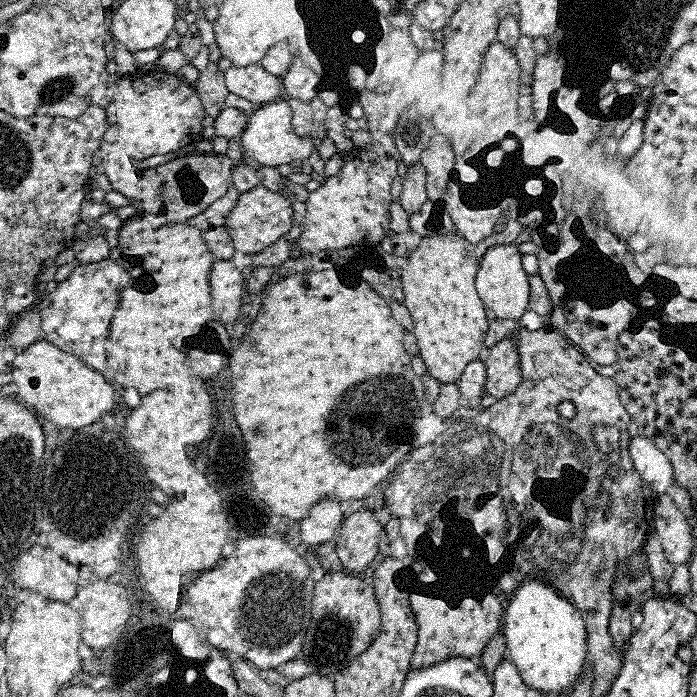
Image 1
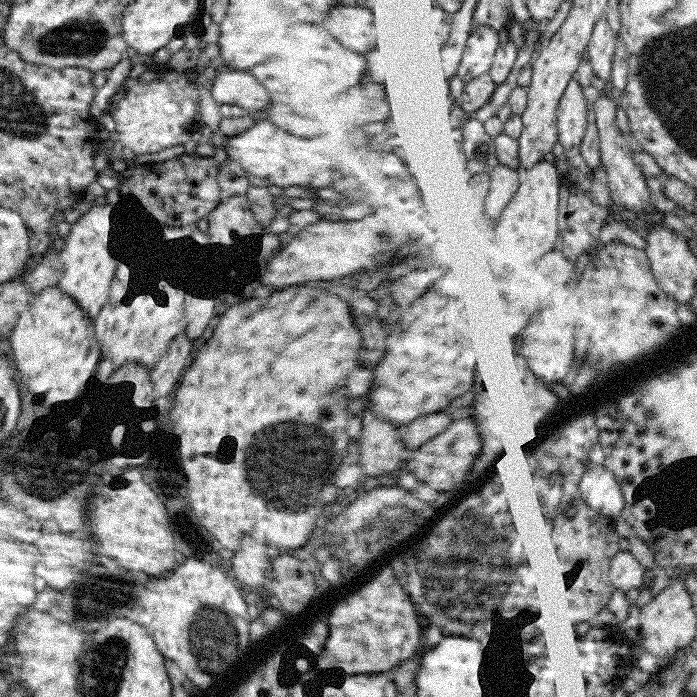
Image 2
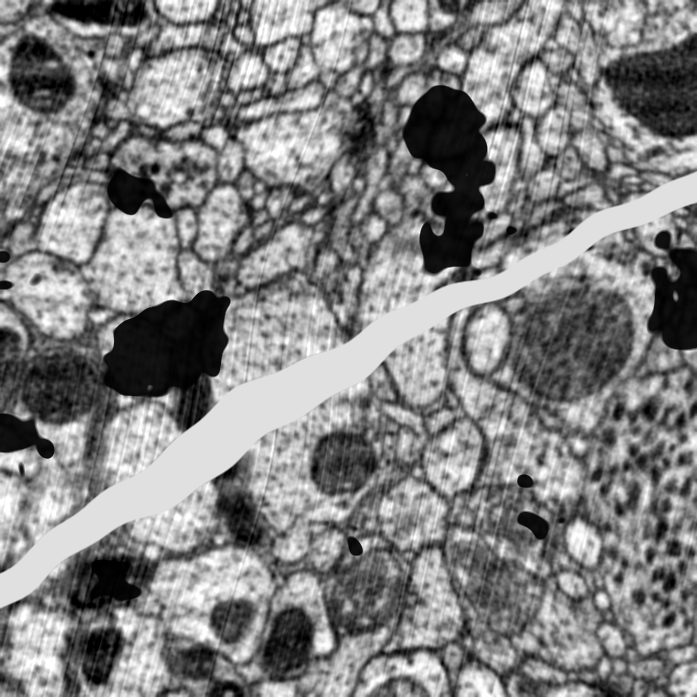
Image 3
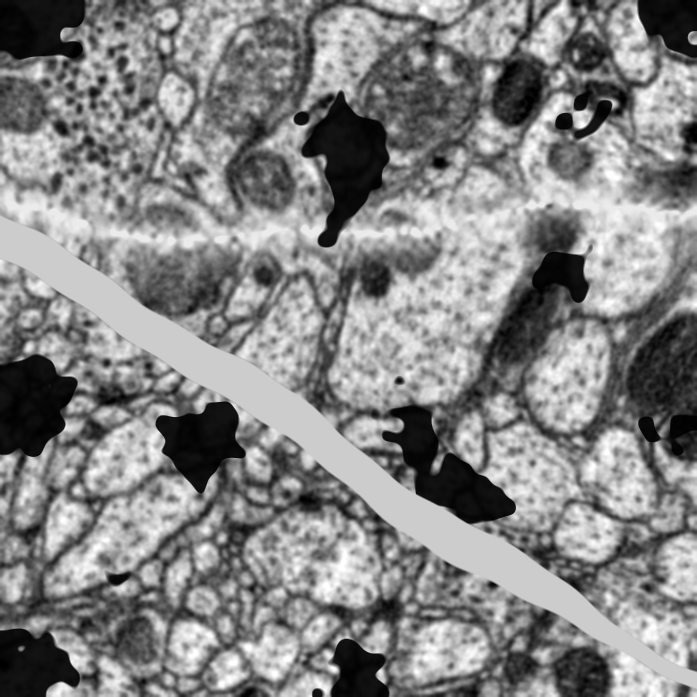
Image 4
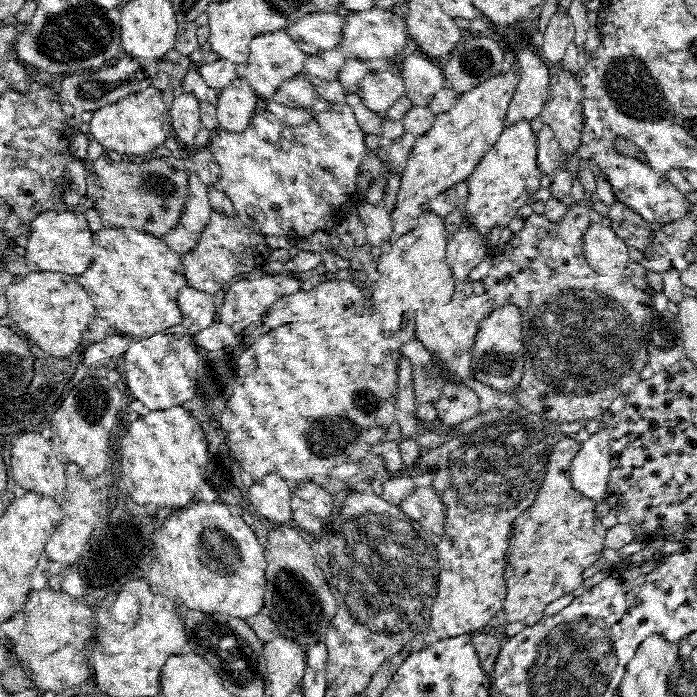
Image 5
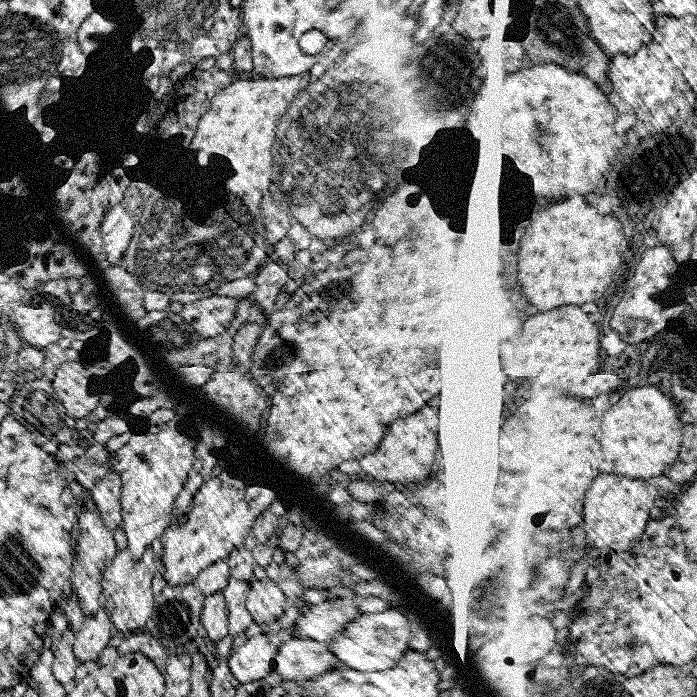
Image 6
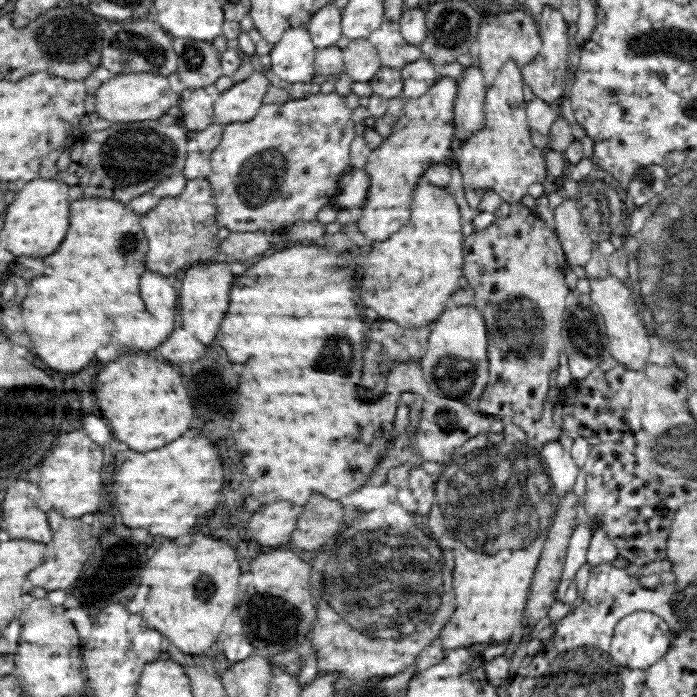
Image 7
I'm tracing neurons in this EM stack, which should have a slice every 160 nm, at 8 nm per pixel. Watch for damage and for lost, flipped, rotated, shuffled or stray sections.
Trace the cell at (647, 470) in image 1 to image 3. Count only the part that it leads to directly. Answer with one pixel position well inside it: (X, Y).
(583, 542)

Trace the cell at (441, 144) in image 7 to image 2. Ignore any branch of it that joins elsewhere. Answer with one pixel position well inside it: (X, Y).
(551, 75)

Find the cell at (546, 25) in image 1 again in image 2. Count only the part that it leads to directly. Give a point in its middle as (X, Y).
(602, 47)

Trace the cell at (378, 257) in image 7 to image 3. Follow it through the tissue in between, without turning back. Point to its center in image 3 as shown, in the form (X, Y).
(410, 263)

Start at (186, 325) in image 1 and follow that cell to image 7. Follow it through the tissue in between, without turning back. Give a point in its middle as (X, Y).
(106, 251)

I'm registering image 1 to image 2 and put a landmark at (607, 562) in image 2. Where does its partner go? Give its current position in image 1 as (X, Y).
(651, 526)

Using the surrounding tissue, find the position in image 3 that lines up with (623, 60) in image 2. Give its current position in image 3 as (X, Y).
(598, 72)

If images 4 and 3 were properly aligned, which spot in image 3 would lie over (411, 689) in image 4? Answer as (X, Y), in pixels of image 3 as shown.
(186, 50)

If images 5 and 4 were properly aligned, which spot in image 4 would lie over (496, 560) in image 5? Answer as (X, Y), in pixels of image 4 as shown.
(292, 62)

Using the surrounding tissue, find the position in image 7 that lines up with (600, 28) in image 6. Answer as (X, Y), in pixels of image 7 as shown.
(178, 688)

